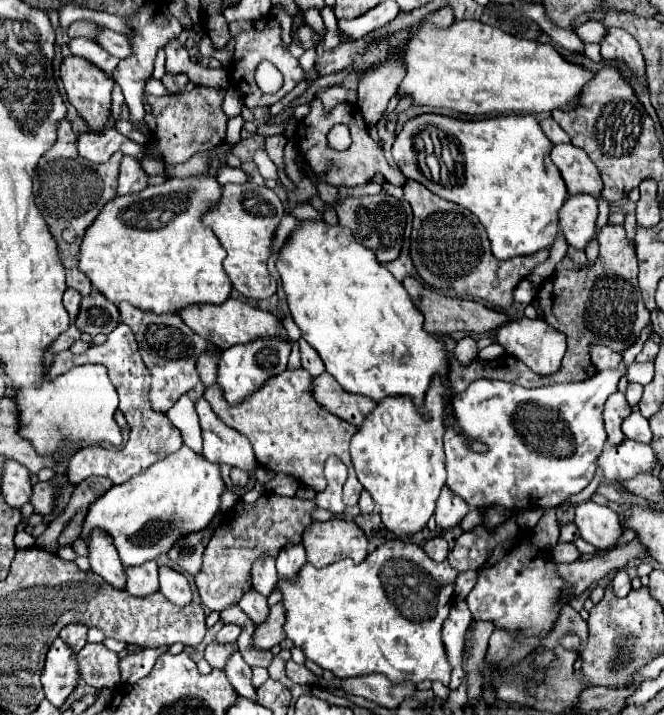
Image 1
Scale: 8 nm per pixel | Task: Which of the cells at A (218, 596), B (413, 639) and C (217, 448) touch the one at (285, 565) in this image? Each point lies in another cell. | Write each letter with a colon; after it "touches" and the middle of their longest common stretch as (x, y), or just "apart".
A: touches (287, 544)
B: touches (296, 574)
C: apart

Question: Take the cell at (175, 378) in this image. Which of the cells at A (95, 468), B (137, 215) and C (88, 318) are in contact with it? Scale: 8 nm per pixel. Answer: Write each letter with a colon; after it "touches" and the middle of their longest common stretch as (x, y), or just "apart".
A: touches (145, 366)
B: touches (145, 309)
C: touches (118, 313)

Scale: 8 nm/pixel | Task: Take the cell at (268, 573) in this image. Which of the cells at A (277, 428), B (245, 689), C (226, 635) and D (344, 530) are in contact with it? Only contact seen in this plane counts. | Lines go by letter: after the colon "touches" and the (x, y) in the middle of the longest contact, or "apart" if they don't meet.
A: apart
B: apart
C: apart
D: apart

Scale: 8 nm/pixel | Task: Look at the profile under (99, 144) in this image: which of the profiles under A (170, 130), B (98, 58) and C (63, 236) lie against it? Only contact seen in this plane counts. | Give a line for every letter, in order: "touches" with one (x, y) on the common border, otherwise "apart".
A: apart
B: apart
C: touches (93, 161)

